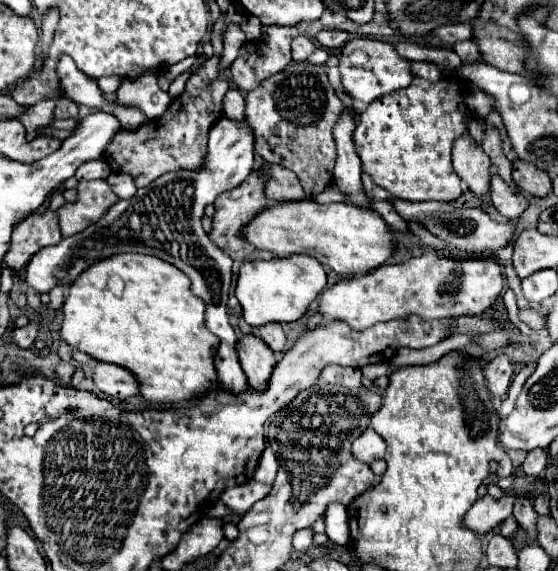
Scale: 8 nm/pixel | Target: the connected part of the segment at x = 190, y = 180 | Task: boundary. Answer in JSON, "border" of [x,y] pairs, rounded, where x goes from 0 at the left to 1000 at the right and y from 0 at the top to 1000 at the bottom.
{"border":[[[396,205],[375,233],[375,268],[364,296],[296,303],[281,310],[267,327],[249,331],[246,342],[238,342],[235,349],[206,356],[170,394],[138,412],[116,415],[106,429],[73,436],[52,457],[45,492],[66,513],[88,513],[102,499],[134,496],[142,482],[156,475],[167,461],[213,443],[274,447],[314,464],[342,489],[342,510],[367,527],[371,576],[396,594],[385,625],[392,667],[403,674],[407,685],[428,692],[446,674],[421,615],[425,587],[407,559],[407,510],[414,499],[418,457],[407,440],[396,440],[392,433],[385,433],[382,422],[375,422],[367,401],[360,398],[360,384],[364,363],[385,356],[389,342],[421,331],[443,313],[443,306],[453,299],[453,268],[453,229],[446,226],[446,215],[439,215],[439,208],[421,212]]]}

